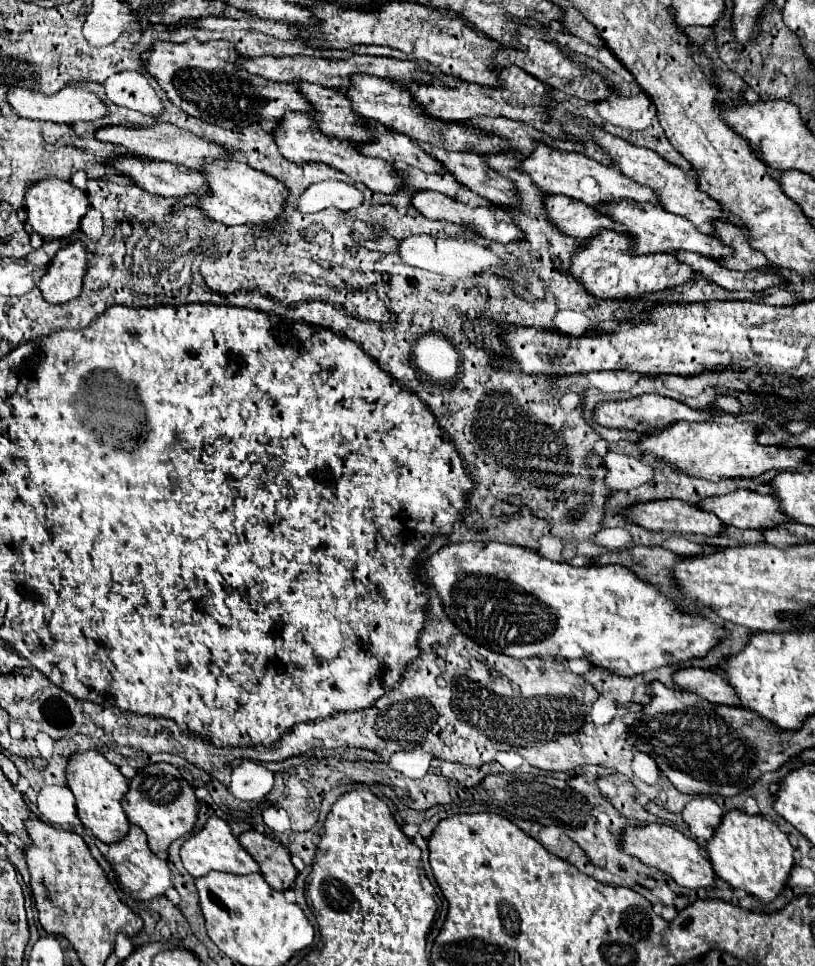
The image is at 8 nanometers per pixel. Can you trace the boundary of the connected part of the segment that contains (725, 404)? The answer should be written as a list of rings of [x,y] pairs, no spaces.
[[[718,396],[716,406],[722,412],[728,412],[728,414],[738,414],[740,412],[740,402],[736,398],[732,398],[732,396]]]

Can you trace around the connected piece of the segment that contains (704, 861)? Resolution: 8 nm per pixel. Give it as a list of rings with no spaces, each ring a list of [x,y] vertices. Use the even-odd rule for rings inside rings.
[[[644,824],[638,828],[628,826],[622,836],[622,850],[630,856],[638,856],[644,864],[658,868],[660,872],[668,874],[678,886],[698,890],[698,888],[712,888],[716,874],[706,852],[688,836],[678,832],[668,824]]]

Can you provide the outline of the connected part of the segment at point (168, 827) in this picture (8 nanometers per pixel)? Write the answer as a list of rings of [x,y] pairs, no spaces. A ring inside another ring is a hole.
[[[150,764],[130,780],[130,790],[122,800],[122,808],[130,824],[140,826],[148,836],[148,846],[154,854],[166,852],[174,838],[188,834],[198,818],[198,800],[194,788],[182,778],[176,766],[172,764]]]

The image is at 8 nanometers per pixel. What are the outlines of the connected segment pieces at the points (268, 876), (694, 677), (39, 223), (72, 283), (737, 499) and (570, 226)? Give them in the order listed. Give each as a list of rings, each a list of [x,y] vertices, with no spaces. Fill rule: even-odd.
[[[248,830],[240,834],[240,844],[242,848],[260,864],[264,880],[274,888],[274,890],[288,890],[298,876],[296,868],[290,862],[288,850],[278,844],[276,840],[256,832]]]
[[[686,668],[674,674],[674,682],[682,692],[694,692],[708,702],[728,704],[728,706],[742,706],[736,690],[714,670],[702,668]]]
[[[48,178],[42,182],[36,182],[30,186],[26,194],[26,212],[28,212],[28,224],[36,234],[40,234],[44,240],[62,240],[72,236],[80,228],[82,216],[88,212],[90,202],[88,196],[72,186],[66,180]]]
[[[72,242],[56,252],[48,270],[40,278],[42,298],[50,304],[62,304],[76,298],[82,290],[82,280],[88,268],[88,252],[80,242]]]
[[[734,490],[718,498],[702,500],[698,506],[708,512],[714,512],[726,526],[736,528],[766,530],[790,522],[790,518],[782,514],[782,508],[776,498],[748,490]]]
[[[546,196],[546,210],[550,220],[564,234],[580,240],[588,240],[590,236],[594,236],[594,232],[600,230],[614,230],[628,234],[626,228],[618,226],[610,216],[568,196]]]

